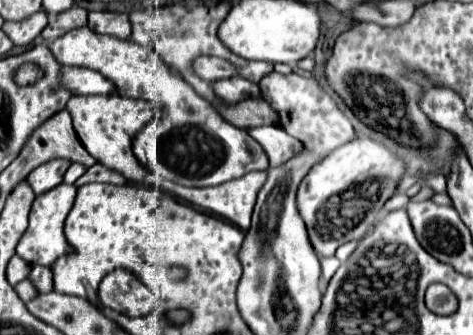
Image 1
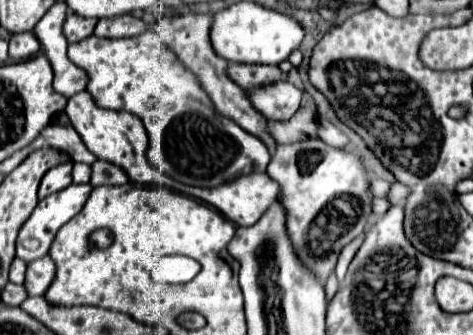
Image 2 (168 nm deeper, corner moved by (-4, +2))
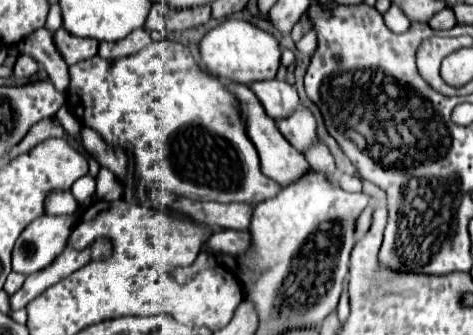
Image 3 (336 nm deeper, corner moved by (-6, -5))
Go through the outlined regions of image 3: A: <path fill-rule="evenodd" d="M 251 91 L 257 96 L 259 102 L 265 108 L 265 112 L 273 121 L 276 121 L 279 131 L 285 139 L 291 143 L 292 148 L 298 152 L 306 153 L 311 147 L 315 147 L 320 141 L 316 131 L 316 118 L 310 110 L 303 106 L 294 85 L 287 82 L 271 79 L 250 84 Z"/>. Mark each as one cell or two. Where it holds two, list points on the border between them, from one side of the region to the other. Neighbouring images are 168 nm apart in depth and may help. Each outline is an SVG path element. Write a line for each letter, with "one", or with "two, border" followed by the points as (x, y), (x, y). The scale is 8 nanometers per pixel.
A: two, border (302, 105), (291, 115), (276, 121)

